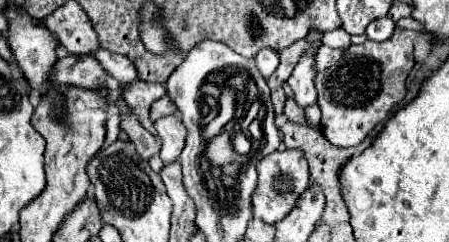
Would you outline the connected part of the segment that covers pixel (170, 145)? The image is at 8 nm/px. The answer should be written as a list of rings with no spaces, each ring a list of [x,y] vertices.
[[[175,113],[175,115],[167,115],[167,117],[161,117],[157,119],[155,123],[155,129],[157,129],[157,135],[161,137],[163,141],[163,147],[161,147],[161,159],[163,163],[173,163],[177,161],[183,145],[185,145],[185,125],[181,123],[181,117]]]

